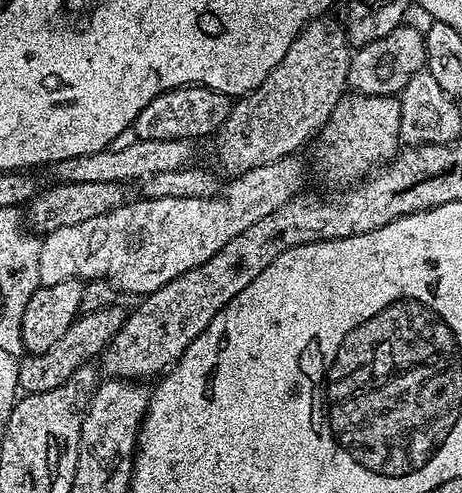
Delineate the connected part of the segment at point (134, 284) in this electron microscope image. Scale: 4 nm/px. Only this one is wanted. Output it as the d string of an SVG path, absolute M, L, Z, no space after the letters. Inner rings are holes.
M287 158L277 160L268 166L260 166L253 168L240 176L233 177L229 181L230 185L225 188L221 194L213 196L151 196L149 198L137 198L131 202L123 202L111 212L100 214L96 218L88 218L86 222L79 222L74 226L60 226L51 232L45 233L41 237L42 249L40 250L40 284L55 284L56 282L68 282L69 280L109 280L115 288L126 292L142 292L141 294L149 294L157 290L160 286L164 286L168 282L172 282L172 278L176 278L180 274L184 274L188 270L192 270L196 266L200 266L204 262L208 262L208 258L212 258L212 254L216 254L220 250L220 246L224 246L228 242L232 242L232 238L236 238L236 234L244 234L244 230L248 230L248 226L252 226L252 222L260 222L260 218L264 218L268 214L272 214L282 204L293 199L299 193L302 184L302 174L304 168L298 158Z

